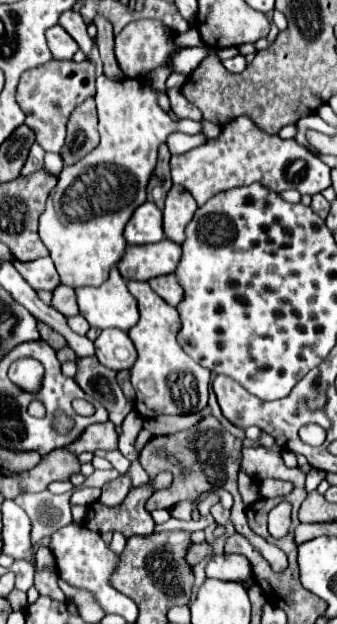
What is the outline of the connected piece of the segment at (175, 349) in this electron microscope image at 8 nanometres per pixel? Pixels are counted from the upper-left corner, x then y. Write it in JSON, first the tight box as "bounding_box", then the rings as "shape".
{"bounding_box":[127,282,211,418],"shape":[[[127,282],[129,292],[135,296],[139,306],[139,322],[129,330],[129,338],[137,348],[137,362],[133,364],[131,384],[135,388],[135,410],[143,418],[155,418],[159,414],[199,414],[207,408],[207,390],[211,372],[193,362],[177,344],[175,336],[181,328],[177,308],[169,306],[159,298],[147,282]]]}

